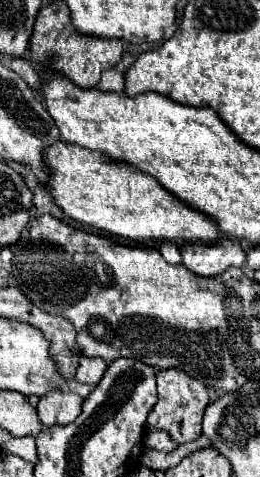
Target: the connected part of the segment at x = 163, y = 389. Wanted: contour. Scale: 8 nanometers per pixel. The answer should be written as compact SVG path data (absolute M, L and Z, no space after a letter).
M157 371L157 393L159 401L147 415L145 427L149 431L167 431L175 443L195 441L201 435L201 421L205 407L209 403L209 395L205 385L199 379L185 375L183 371Z

